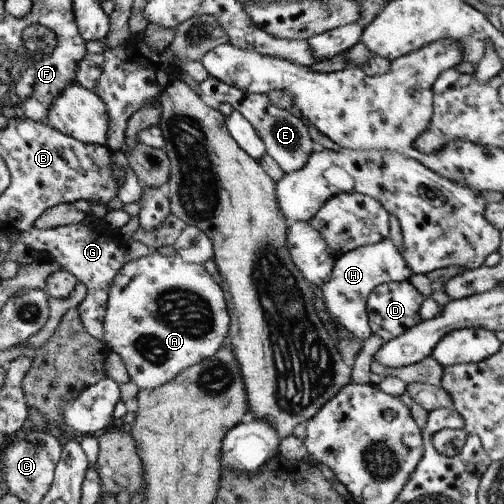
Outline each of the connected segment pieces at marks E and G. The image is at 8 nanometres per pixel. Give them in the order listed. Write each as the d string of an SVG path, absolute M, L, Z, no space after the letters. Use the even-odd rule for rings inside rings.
M212 76L198 83L198 90L201 96L209 96L218 104L227 102L233 111L239 112L263 141L266 154L275 160L284 174L299 170L306 163L311 152L316 149L315 143L307 133L308 125L300 116L294 110L284 110L271 104L266 93L255 94L242 91Z
M82 222L50 229L36 229L32 226L29 230L20 232L18 240L28 250L46 250L51 258L58 260L63 267L77 277L80 283L85 285L85 296L75 309L87 334L101 341L104 333L102 322L106 311L108 290L124 260L122 250L113 241L110 229L95 226L89 230Z

